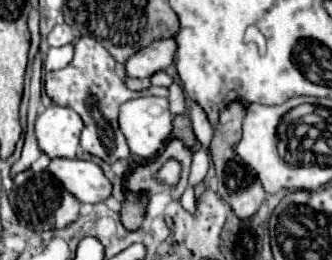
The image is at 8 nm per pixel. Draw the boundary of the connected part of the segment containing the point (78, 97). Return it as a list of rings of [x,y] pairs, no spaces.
[[[82,37],[74,45],[74,59],[64,69],[46,73],[44,89],[46,89],[46,95],[56,105],[70,107],[82,117],[82,121],[84,121],[84,129],[80,135],[82,149],[90,155],[100,157],[102,161],[106,161],[110,165],[118,159],[130,157],[126,139],[124,139],[122,131],[118,129],[118,107],[124,101],[136,99],[136,97],[146,97],[146,95],[166,97],[168,95],[166,87],[150,87],[144,91],[130,91],[126,87],[124,77],[118,71],[118,65],[112,59],[112,55],[100,43],[96,43],[96,39],[92,39],[92,37]]]

